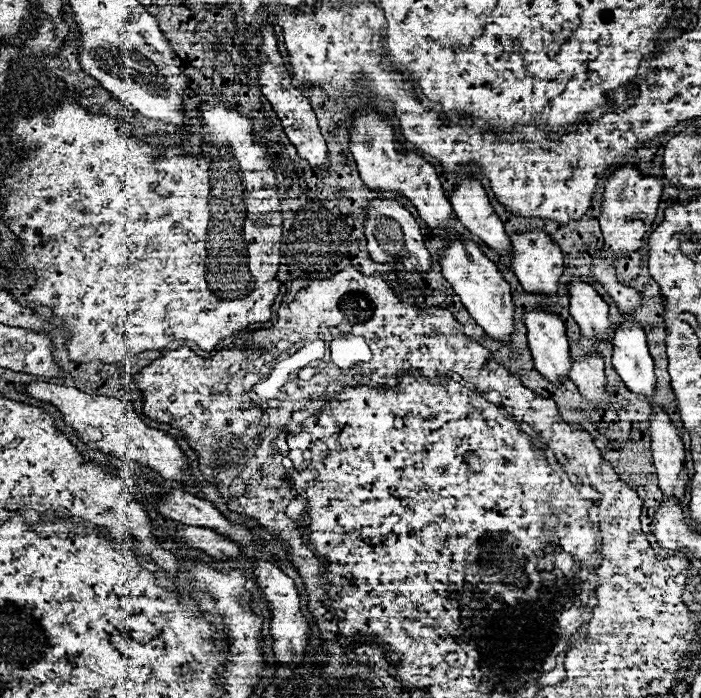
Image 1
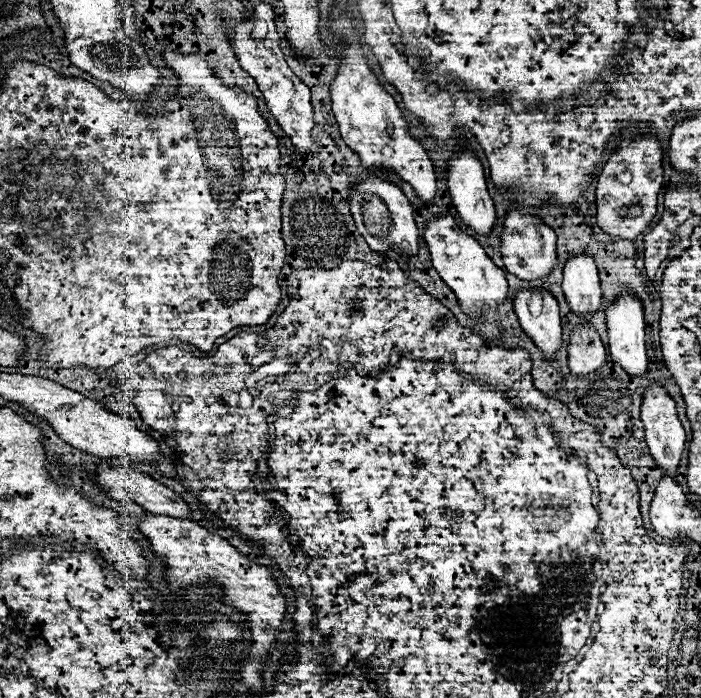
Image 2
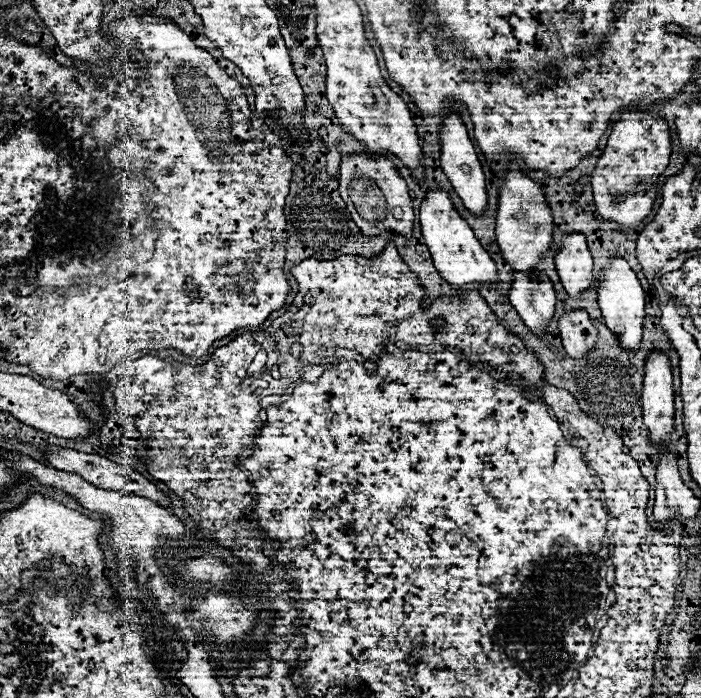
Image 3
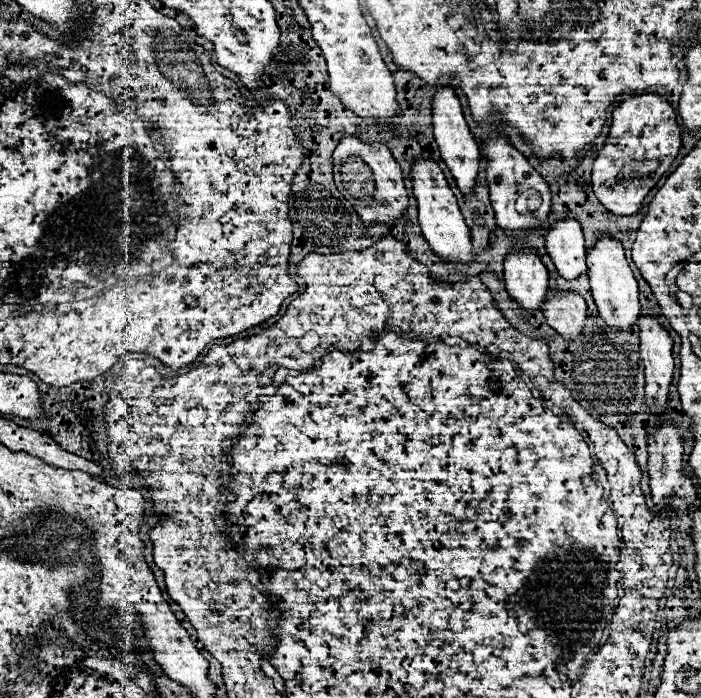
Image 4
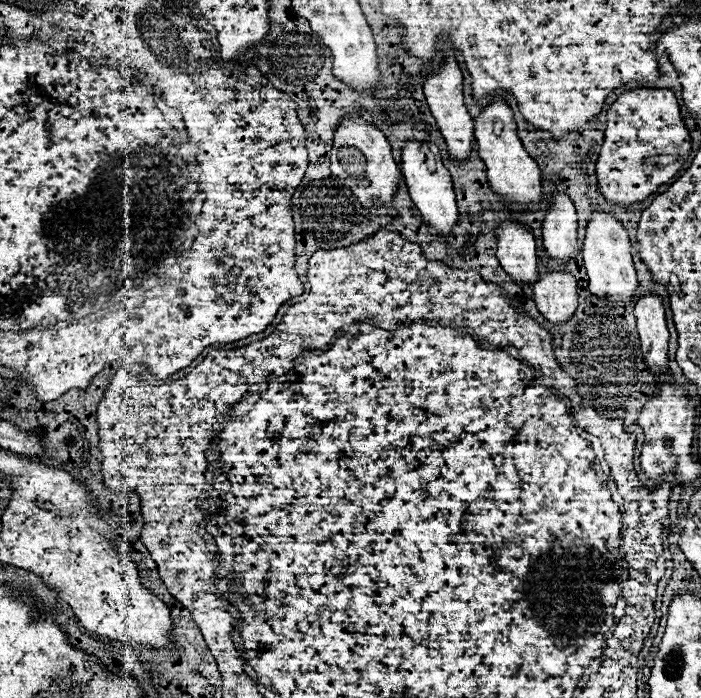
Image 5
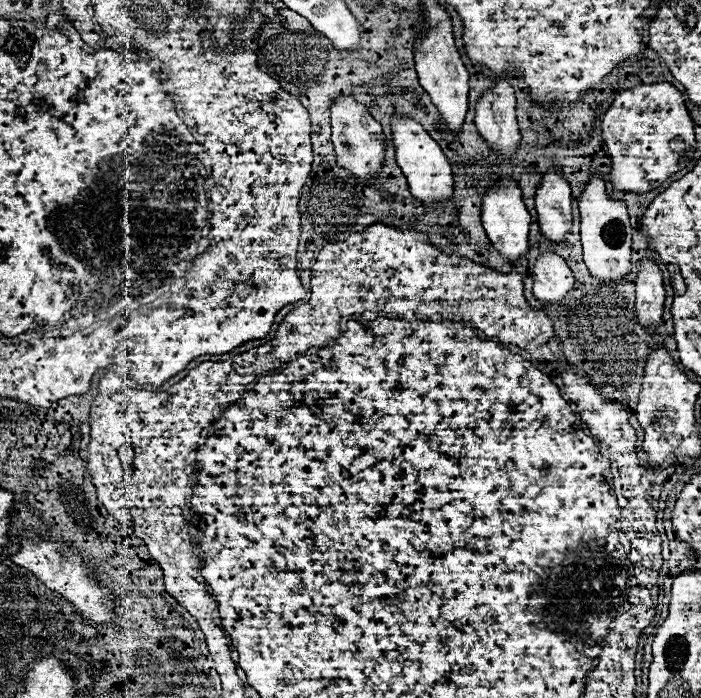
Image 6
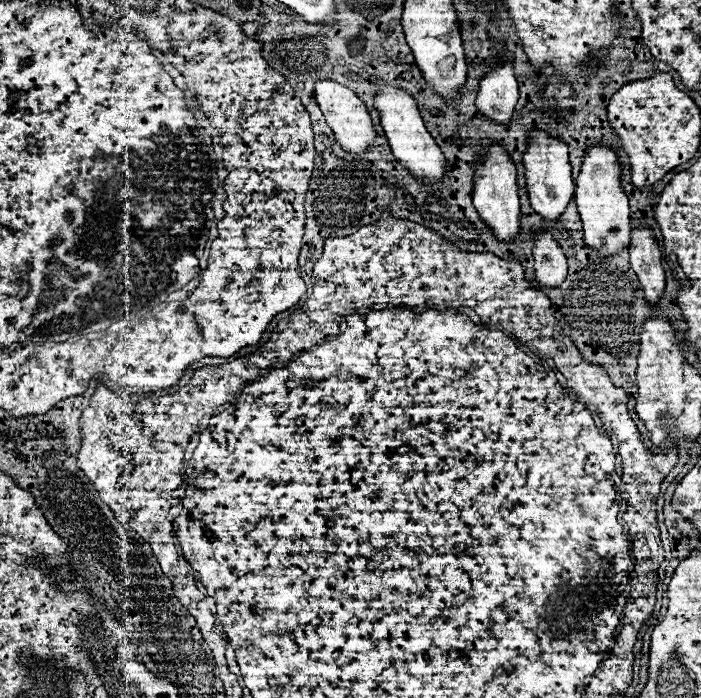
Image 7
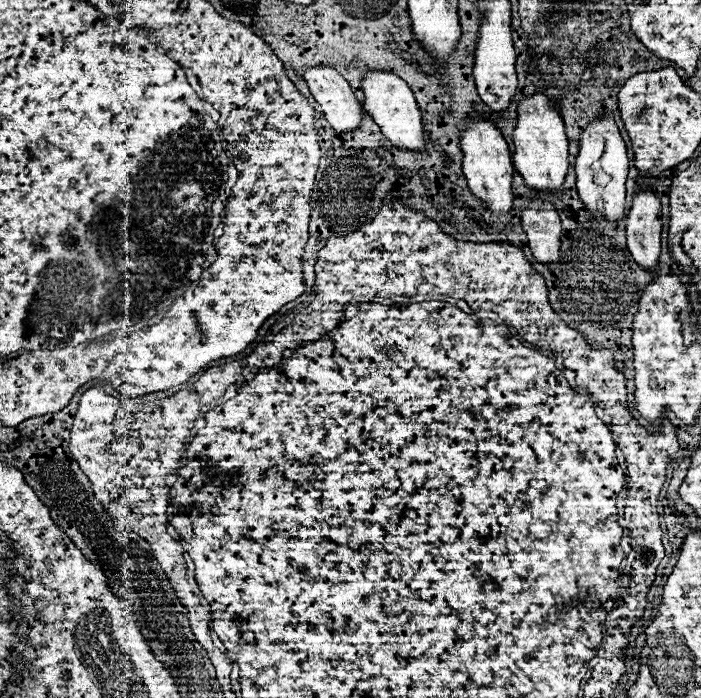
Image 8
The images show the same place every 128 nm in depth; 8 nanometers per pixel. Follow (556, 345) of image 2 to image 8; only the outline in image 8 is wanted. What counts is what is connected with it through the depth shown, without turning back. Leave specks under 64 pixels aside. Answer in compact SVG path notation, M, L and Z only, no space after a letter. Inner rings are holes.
M488 120L470 122L470 128L462 134L460 142L464 152L464 176L466 176L468 188L476 198L480 198L486 204L486 208L492 214L508 214L514 204L514 194L512 194L514 166L512 166L510 150L500 130Z

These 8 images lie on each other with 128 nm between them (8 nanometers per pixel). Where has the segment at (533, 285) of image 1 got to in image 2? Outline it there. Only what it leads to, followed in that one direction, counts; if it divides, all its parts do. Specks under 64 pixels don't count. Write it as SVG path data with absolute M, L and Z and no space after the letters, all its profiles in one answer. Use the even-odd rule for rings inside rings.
M510 212L504 222L504 232L500 236L502 240L502 258L504 266L510 274L514 274L520 280L538 280L548 276L556 266L556 234L552 228L540 224L536 216L522 216L520 212Z

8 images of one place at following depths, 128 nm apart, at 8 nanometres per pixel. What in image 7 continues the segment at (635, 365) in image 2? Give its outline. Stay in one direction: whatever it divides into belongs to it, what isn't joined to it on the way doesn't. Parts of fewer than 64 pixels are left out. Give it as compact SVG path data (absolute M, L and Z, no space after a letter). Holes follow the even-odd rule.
M598 144L588 150L588 156L584 158L584 164L580 168L580 176L576 180L574 200L578 204L578 212L584 224L584 242L590 250L598 252L598 256L602 258L608 258L628 248L632 232L628 196L620 186L618 156L610 148Z

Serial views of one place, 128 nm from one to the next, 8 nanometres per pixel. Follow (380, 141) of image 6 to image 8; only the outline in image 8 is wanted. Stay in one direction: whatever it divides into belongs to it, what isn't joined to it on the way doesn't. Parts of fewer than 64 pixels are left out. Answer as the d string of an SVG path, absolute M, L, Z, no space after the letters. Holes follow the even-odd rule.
M332 66L310 68L306 70L304 80L316 102L322 106L326 120L338 134L358 130L364 108L356 100L350 84Z

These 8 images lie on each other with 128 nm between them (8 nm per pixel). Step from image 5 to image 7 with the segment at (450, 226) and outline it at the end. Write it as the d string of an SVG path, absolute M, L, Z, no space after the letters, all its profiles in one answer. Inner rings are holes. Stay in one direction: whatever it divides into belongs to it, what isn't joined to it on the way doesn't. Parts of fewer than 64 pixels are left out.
M384 86L378 96L374 106L380 112L380 124L388 136L390 148L394 158L416 178L422 182L438 182L446 176L446 158L442 154L442 150L438 148L438 144L432 140L430 132L426 130L420 112L416 108L414 98L404 92L402 88L392 88L392 86Z

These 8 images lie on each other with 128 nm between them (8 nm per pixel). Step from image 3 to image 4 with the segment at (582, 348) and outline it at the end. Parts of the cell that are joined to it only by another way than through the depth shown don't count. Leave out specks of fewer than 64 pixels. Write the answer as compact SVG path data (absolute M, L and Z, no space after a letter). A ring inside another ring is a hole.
M550 290L542 312L548 324L568 342L578 338L584 330L586 302L580 294L554 294Z

